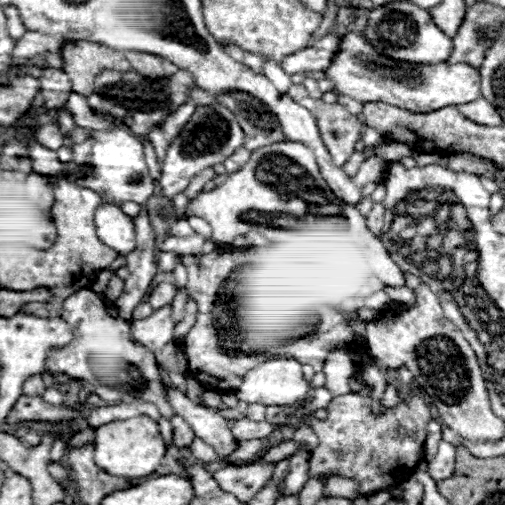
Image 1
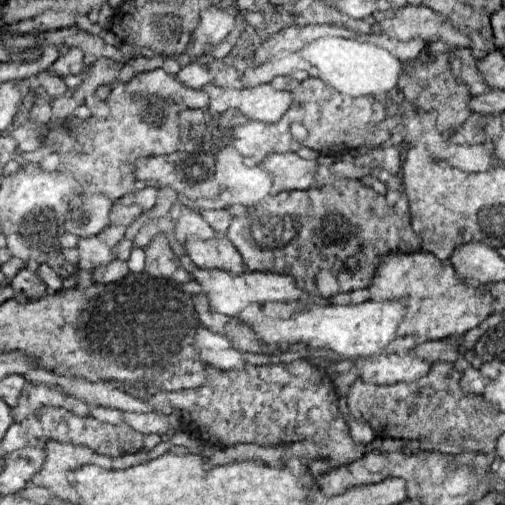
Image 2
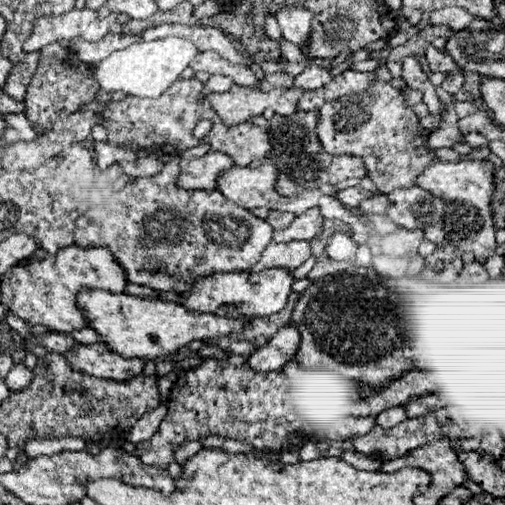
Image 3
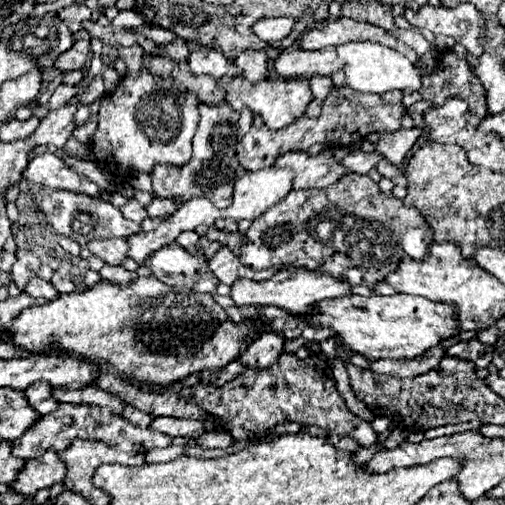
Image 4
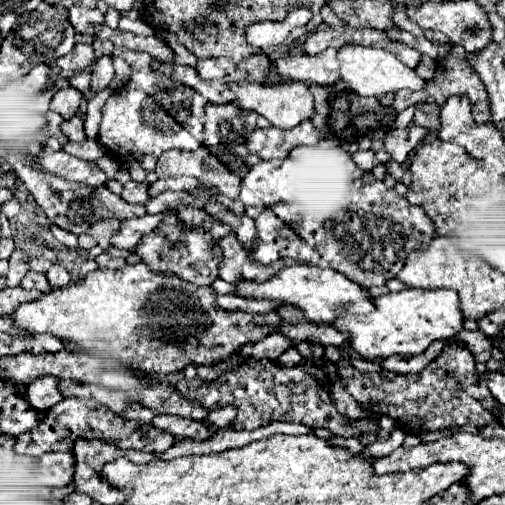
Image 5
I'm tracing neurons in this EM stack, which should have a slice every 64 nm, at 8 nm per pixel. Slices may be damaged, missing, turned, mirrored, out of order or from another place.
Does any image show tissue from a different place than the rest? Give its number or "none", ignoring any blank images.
1

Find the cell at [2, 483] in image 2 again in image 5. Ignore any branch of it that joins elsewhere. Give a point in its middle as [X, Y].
[55, 469]

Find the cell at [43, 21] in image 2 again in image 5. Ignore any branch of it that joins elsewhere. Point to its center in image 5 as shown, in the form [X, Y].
[84, 19]

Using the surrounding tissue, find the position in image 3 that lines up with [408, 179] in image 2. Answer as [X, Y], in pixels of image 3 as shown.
[89, 177]

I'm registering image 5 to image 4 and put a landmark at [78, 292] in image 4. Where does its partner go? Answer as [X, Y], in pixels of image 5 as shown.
[69, 284]

